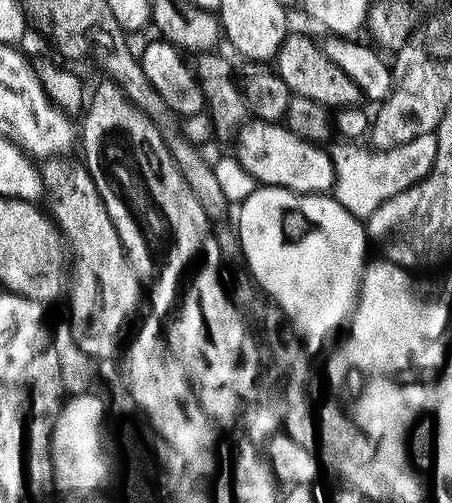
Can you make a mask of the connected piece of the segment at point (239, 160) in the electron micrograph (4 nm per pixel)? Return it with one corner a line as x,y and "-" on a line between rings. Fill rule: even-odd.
245,110
225,140
225,153
255,184
281,184
293,189
329,190
330,166
326,150
314,142
298,140
267,115

